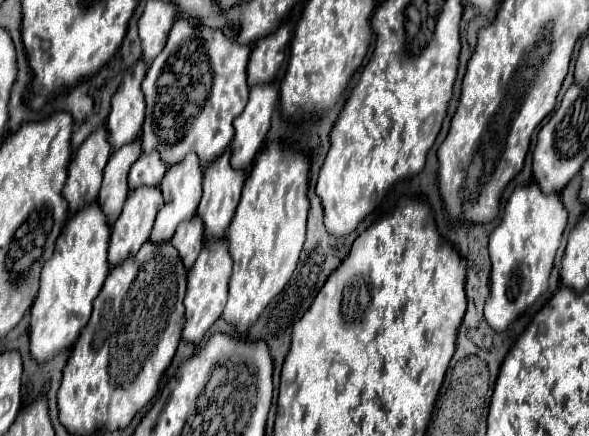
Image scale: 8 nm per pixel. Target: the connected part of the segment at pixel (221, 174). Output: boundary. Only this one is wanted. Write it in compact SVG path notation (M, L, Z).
M227 149L217 161L207 165L207 169L203 173L203 197L201 197L197 215L203 219L203 225L205 225L205 241L207 239L225 239L227 227L231 225L235 207L239 203L239 195L241 195L241 189L245 183L245 173L233 169L229 163L229 157L231 157L231 153Z

